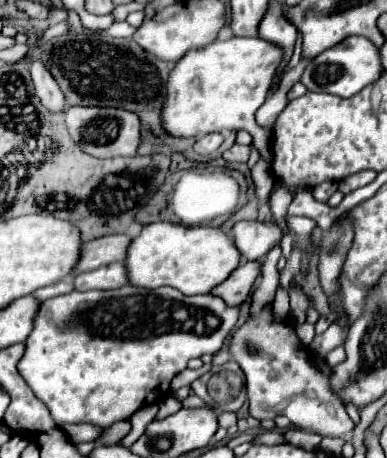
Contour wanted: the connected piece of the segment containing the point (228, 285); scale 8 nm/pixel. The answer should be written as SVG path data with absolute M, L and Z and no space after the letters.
M255 261L245 263L245 265L237 267L223 283L219 283L219 285L211 291L211 295L221 297L227 305L235 307L235 305L239 305L239 303L245 301L249 289L253 287L253 283L255 283L255 279L257 279L259 275L261 275L259 263L255 263Z

